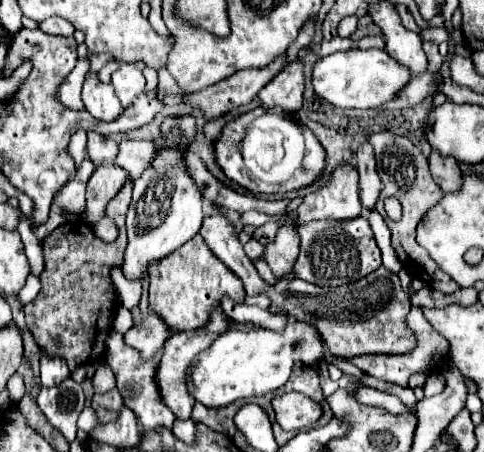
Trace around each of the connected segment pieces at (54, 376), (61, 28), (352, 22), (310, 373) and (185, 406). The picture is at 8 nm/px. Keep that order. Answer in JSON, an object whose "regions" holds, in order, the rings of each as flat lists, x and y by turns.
{"regions":[[[40,356,40,380,44,388,54,388,70,378,70,370,62,358]],[[50,17,39,23,38,28,47,34,56,36,71,36,75,32,73,25,67,20,60,17]],[[348,16,348,18,344,18,340,22,338,36,352,36,356,32,356,28,358,28,358,18,356,16]],[[294,364,292,368,292,376,288,378,288,382,284,384,282,390,278,390,278,394,284,394,284,392,290,392,290,390,298,390,298,392,304,392,306,396,310,396,312,400,316,402,324,402,324,396,322,396,322,388,320,388,320,382,318,382,318,372,306,364]],[[216,310,216,312,212,312,212,318,204,328,192,330,192,332,178,332,178,334,172,334,170,340,166,340,160,364,156,368,156,384,158,384,160,396,162,396,162,404,166,404,178,420,190,420,190,410,194,408,194,398,188,394,186,384,184,384,190,362,194,360,194,356,198,352,206,350,216,340,216,336,224,334,226,330,228,330,228,316,222,310]]]}

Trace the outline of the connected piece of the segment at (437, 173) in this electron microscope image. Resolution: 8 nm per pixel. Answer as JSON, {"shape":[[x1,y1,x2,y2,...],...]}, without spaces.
{"shape":[[432,150,430,156,430,172,436,180,436,184,442,188,442,192,458,192,462,188,462,170,454,158,444,158,438,152]]}

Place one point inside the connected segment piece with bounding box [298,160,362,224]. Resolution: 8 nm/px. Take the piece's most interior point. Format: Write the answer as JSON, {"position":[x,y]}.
{"position":[339,201]}

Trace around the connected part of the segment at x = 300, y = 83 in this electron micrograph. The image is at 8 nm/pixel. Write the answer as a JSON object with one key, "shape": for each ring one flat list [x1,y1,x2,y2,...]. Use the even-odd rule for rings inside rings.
{"shape":[[290,62,270,84,266,84,258,98,264,108,280,106,284,112,296,112,302,106,302,92,304,92,304,74,302,62]]}

